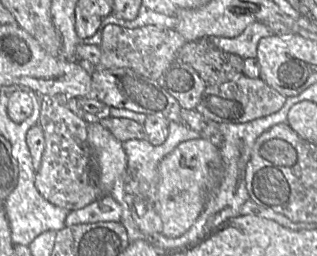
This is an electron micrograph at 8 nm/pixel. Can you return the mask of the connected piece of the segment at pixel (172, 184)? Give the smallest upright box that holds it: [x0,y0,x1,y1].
[157,138,222,238]

